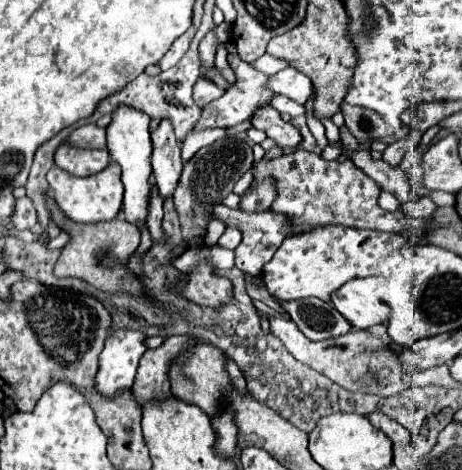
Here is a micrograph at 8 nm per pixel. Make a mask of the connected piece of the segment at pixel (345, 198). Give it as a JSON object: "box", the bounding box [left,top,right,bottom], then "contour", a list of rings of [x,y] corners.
{"box":[253,150,425,236],"contour":[[[295,150],[291,154],[281,154],[279,158],[265,160],[253,164],[253,182],[257,186],[263,180],[275,180],[277,198],[271,204],[273,212],[279,212],[291,220],[293,234],[311,232],[311,228],[319,228],[321,224],[341,224],[351,228],[371,228],[381,232],[399,232],[407,234],[407,228],[413,228],[413,236],[425,236],[425,220],[423,218],[407,218],[401,212],[387,212],[379,208],[377,200],[381,194],[379,184],[371,180],[365,172],[361,172],[351,160],[323,160],[315,152]]]}

